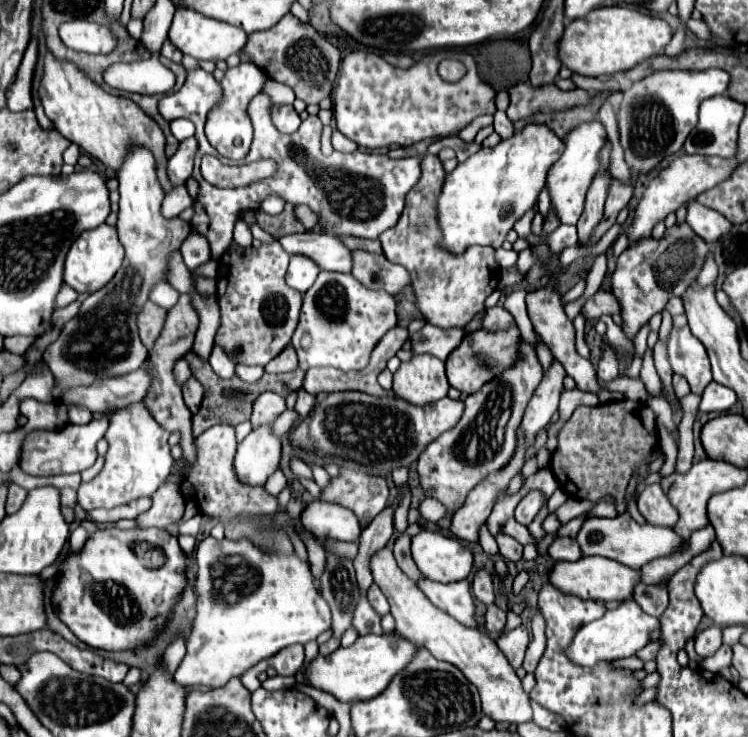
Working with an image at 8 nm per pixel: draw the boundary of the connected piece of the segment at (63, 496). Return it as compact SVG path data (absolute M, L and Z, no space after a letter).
M64 487L60 489L60 505L62 507L76 507L78 505L78 497L76 497L76 489L70 489L70 487Z

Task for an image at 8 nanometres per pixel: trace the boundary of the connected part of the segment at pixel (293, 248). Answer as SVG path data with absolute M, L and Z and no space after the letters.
M308 231L284 235L278 239L288 255L304 255L312 259L322 271L350 273L350 249L340 245L338 237L324 231Z

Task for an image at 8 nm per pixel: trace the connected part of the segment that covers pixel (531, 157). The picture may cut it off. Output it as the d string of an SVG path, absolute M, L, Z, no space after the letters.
M526 125L522 131L514 133L510 139L500 141L496 147L480 149L464 163L458 163L458 167L450 175L446 175L442 191L436 199L436 221L442 231L438 247L454 255L462 255L472 245L490 245L498 249L514 223L536 205L538 193L546 183L546 173L550 165L558 161L562 151L562 139L558 139L546 125Z

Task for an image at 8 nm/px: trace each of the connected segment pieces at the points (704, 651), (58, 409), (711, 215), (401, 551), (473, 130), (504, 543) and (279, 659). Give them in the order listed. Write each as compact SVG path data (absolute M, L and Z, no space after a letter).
M708 627L700 635L696 635L696 653L700 657L714 655L720 645L722 645L722 629L720 627Z
M24 399L20 405L20 413L28 419L26 429L62 429L68 423L68 411L58 403L42 403L36 399Z
M696 199L688 203L686 209L686 223L692 227L692 231L702 237L706 243L710 241L718 241L730 227L732 223L722 217L718 211L698 203Z
M402 533L396 543L394 543L394 557L398 561L398 567L410 577L410 579L416 579L420 575L414 559L412 559L412 553L410 553L410 535L408 533Z
M492 115L476 117L470 125L466 125L466 127L458 133L458 137L460 137L460 139L464 139L464 141L474 141L476 133L478 133L482 127L486 127L486 125L492 125Z
M498 533L494 535L500 551L502 551L502 557L508 559L508 561L518 561L522 557L522 543L518 543L514 537L508 537L504 533Z
M290 645L284 647L280 653L272 655L268 659L268 665L276 669L278 675L282 677L292 677L304 663L304 647L302 645Z

